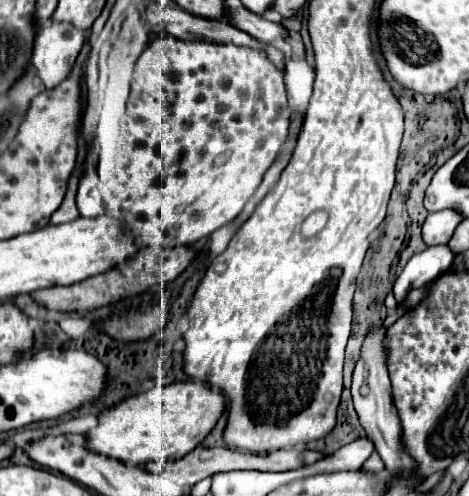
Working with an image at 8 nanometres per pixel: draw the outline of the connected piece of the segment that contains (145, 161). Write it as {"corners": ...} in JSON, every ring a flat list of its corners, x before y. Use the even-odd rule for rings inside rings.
{"corners":[[171,35,157,37,137,59,133,81,131,81,131,95,127,101,127,117,123,121,123,155,117,157,117,171,115,177,103,187,103,203,105,213,123,221,125,235,129,235,137,249,153,249,153,247,179,247,179,245,193,245,199,239,209,237,219,227,231,223,245,203,251,199,255,189,259,187,265,171,275,161,283,141,287,139,289,131,289,105,283,87,283,71,279,71,273,63,263,57,259,51,251,51,247,47,235,45,217,45,217,43,199,43,199,41,181,41]]}

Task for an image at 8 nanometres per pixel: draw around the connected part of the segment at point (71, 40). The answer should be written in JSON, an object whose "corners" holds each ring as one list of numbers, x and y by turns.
{"corners":[[53,21,51,27,39,27,33,43,31,63,39,71,39,79,47,89,57,87,71,71,85,33,73,23]]}

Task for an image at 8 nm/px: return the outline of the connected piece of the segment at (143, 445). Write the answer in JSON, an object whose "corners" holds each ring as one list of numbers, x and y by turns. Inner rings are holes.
{"corners":[[189,381,153,387,101,411,97,417,97,427,85,433,85,449,141,469,151,461,177,461,193,451,215,427,223,407,223,395,211,391,203,383]]}

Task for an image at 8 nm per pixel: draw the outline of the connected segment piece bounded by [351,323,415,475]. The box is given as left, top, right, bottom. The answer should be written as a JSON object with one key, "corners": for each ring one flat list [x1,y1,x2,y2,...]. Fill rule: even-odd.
{"corners":[[383,323,371,327,371,331,367,331,363,345,361,345,361,353,359,353,359,361,355,363,353,369,353,381,351,381,351,395,353,395,353,403,355,403,355,411,359,415,359,421,365,429,365,433,373,439,377,453,381,455,387,473,391,475,405,475,409,473,415,463,403,453,401,447,401,423,397,417,397,409,393,405,391,399,391,381,389,381,389,373,387,373,387,327]]}

